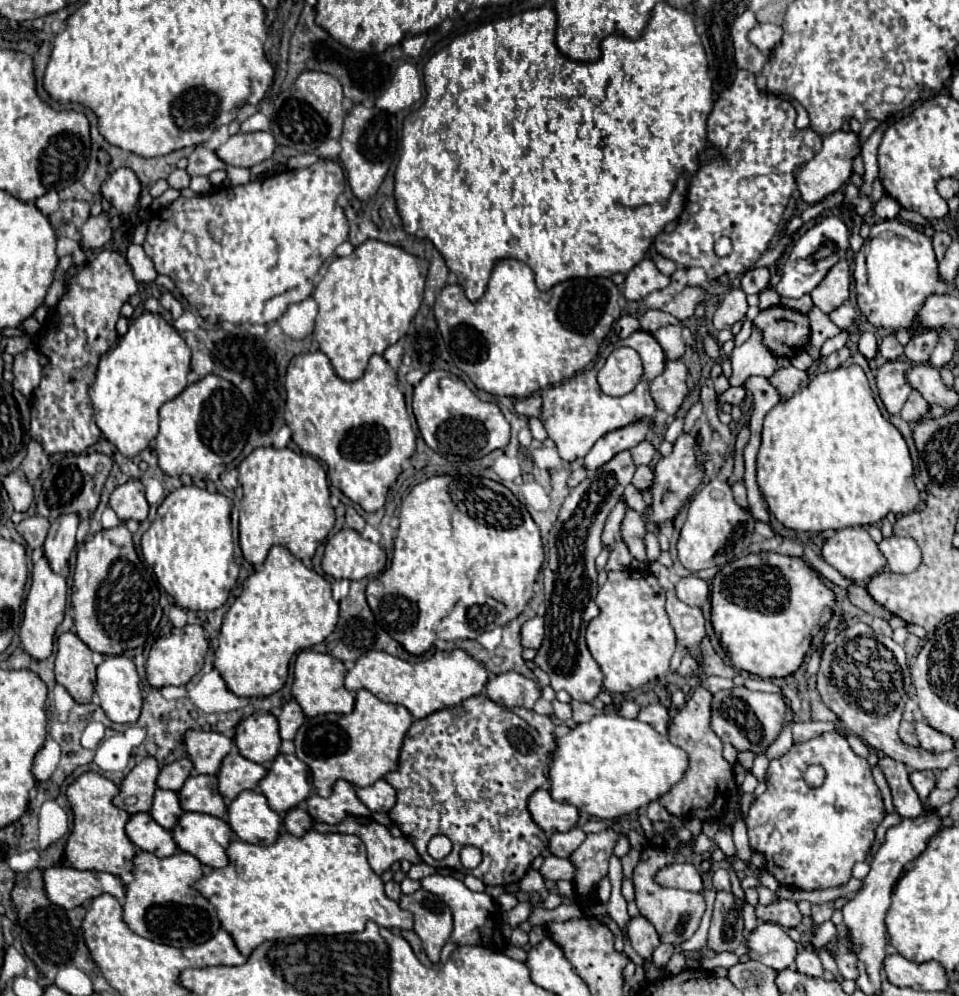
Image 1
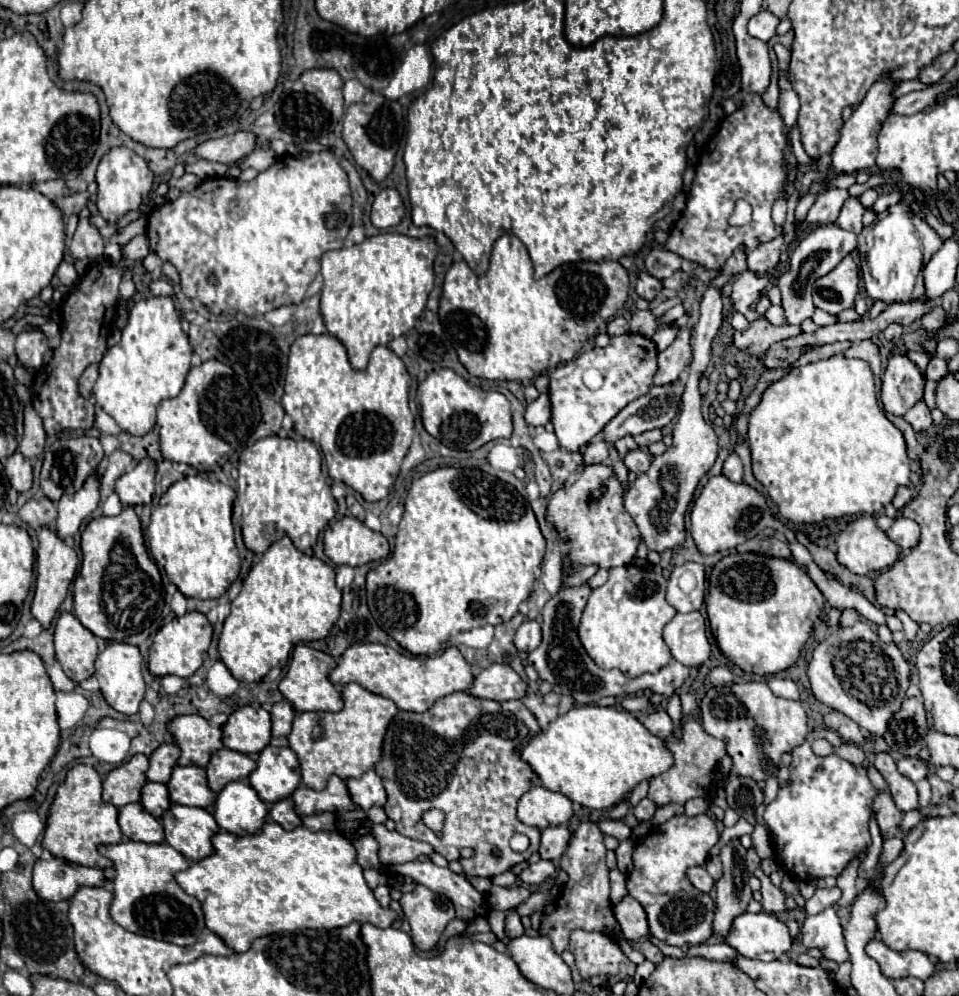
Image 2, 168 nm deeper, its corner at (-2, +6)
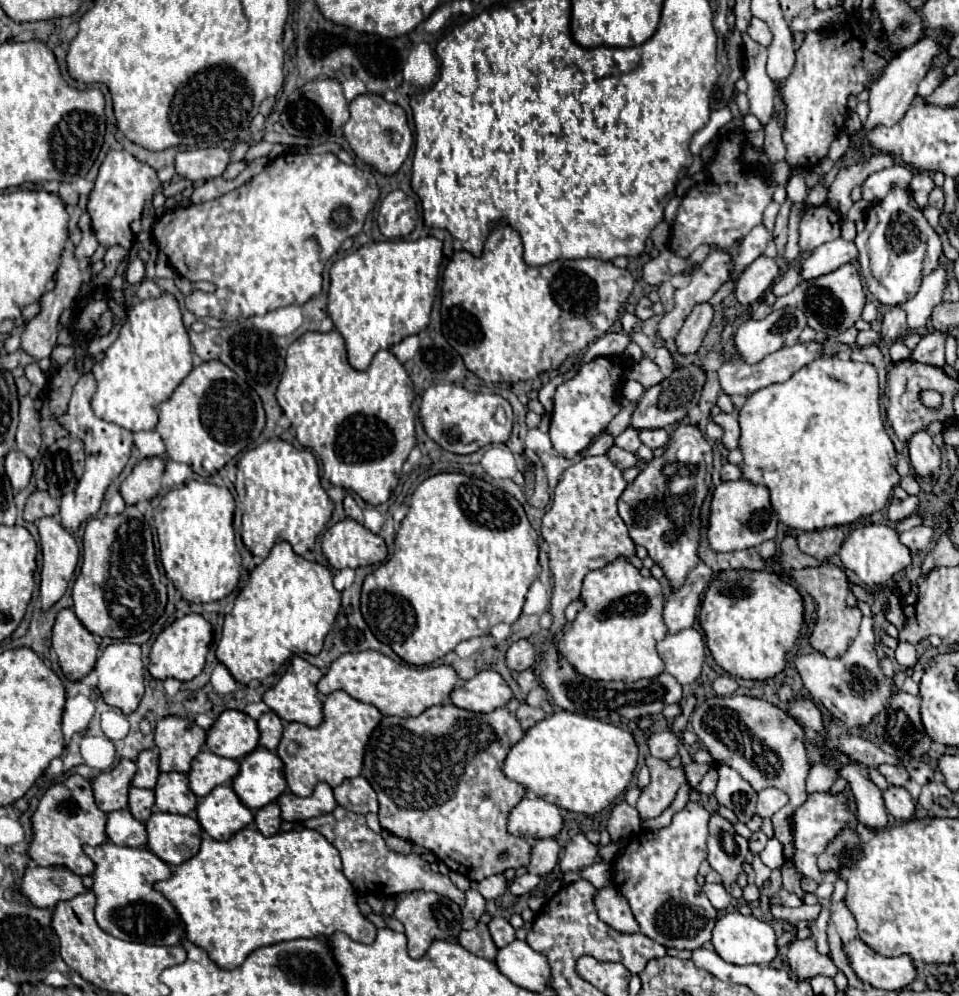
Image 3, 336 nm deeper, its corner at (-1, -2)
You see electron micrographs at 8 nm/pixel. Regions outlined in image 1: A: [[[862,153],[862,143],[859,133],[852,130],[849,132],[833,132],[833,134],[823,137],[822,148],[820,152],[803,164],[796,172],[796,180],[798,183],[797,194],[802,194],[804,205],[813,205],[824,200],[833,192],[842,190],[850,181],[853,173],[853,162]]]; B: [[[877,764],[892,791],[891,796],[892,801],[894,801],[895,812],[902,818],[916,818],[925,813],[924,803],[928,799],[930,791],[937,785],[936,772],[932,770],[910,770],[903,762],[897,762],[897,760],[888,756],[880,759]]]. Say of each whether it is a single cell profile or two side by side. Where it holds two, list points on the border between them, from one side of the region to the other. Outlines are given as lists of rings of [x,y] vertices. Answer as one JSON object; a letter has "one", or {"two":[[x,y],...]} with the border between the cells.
{"A":"one","B":{"two":[[910,770],[908,772],[909,782],[923,804]]}}

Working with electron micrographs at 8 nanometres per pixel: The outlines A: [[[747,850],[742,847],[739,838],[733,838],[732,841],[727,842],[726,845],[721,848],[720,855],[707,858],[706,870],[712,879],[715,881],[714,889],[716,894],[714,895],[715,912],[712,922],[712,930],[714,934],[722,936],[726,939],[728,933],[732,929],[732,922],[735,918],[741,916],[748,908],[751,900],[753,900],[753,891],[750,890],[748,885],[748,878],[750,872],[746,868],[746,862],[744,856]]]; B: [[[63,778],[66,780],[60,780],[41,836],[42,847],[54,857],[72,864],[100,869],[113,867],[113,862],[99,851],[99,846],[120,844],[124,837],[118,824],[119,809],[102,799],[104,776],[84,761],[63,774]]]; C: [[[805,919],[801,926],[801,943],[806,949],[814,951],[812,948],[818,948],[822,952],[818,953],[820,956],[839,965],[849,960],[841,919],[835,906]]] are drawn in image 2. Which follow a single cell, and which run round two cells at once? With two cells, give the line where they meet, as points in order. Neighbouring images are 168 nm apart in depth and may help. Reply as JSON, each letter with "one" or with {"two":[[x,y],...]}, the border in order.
{"A":{"two":[[719,856],[722,872],[716,881]]},"B":"one","C":"one"}

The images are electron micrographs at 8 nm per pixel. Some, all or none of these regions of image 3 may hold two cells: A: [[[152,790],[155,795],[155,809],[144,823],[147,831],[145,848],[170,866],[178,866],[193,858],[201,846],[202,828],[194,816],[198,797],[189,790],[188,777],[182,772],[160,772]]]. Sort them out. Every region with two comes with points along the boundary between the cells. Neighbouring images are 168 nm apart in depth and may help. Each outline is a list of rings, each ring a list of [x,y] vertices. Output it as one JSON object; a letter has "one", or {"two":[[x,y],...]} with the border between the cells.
{"A":{"two":[[155,809],[170,813],[191,814],[193,816]]}}

